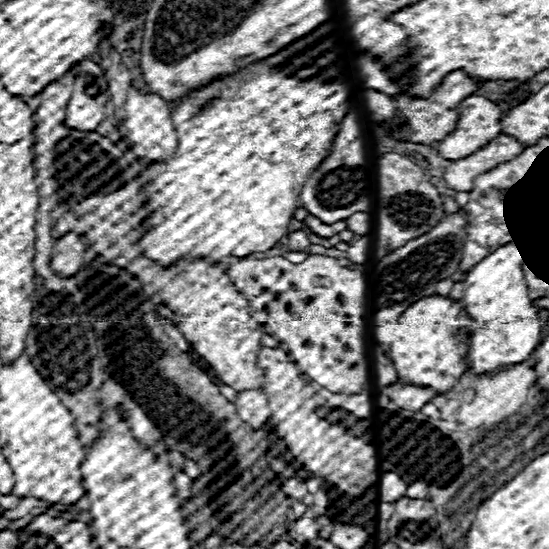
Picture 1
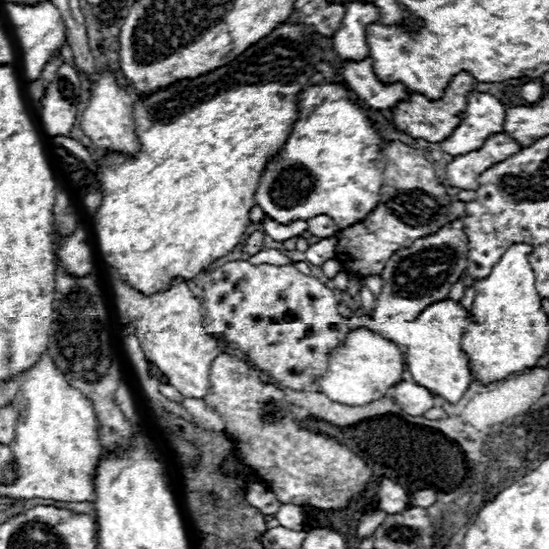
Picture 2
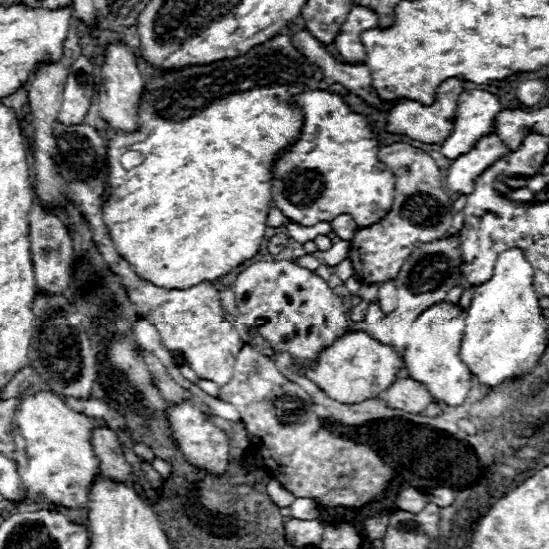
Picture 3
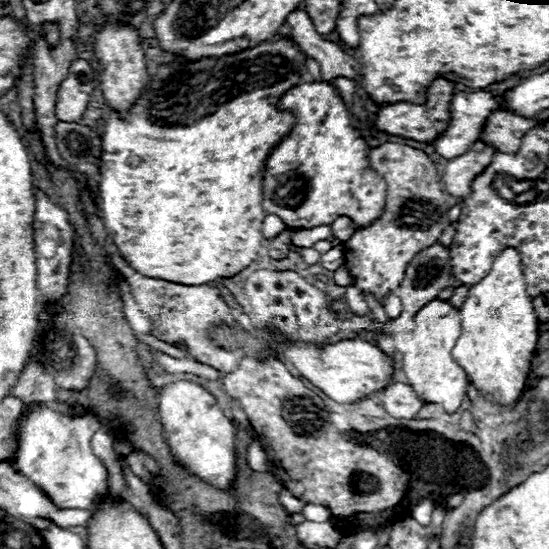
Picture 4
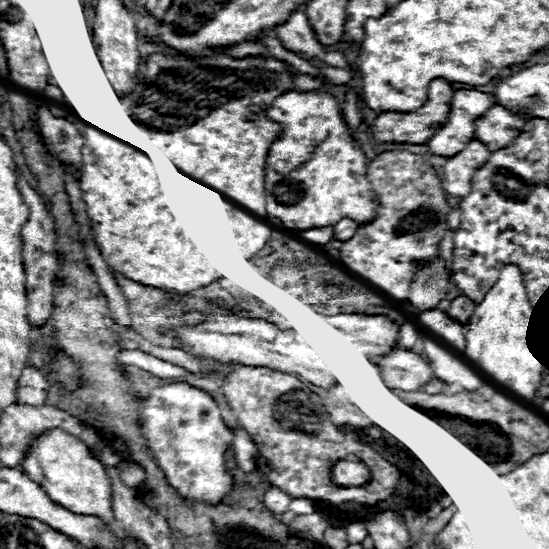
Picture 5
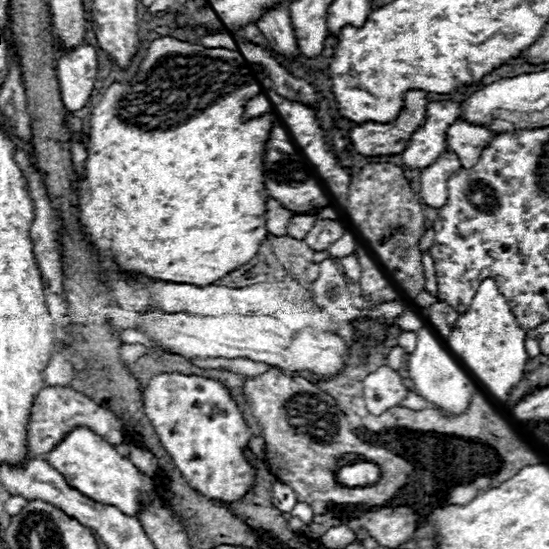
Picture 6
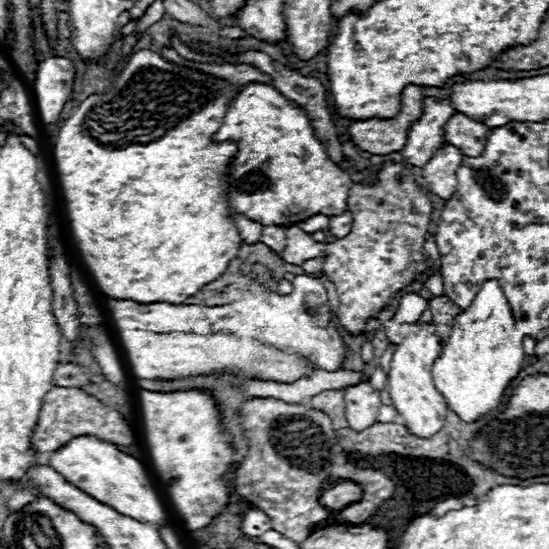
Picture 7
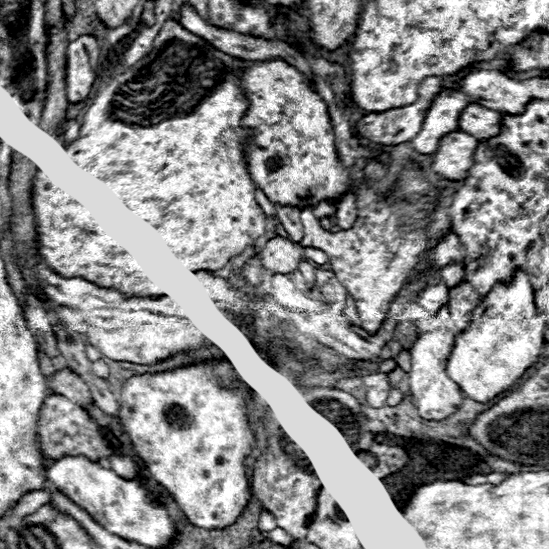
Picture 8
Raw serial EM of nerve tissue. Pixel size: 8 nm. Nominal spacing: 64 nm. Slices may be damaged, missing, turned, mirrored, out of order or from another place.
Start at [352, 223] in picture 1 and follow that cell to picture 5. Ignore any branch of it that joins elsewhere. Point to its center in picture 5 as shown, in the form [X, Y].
[345, 229]

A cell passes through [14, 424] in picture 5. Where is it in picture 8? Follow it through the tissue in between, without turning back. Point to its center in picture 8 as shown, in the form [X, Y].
[64, 429]

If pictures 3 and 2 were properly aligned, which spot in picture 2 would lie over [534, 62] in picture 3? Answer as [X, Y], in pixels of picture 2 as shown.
[536, 64]

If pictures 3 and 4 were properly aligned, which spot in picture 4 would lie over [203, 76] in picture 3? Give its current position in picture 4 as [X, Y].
[216, 75]

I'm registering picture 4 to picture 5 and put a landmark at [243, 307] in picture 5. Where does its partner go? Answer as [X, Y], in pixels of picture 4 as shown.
[246, 308]

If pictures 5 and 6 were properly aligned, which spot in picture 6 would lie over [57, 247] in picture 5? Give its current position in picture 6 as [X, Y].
[70, 240]

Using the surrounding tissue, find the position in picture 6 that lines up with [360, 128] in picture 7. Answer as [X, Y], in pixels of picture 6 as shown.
[355, 134]

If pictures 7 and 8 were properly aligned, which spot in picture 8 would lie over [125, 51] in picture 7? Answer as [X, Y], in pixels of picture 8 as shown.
[150, 25]

